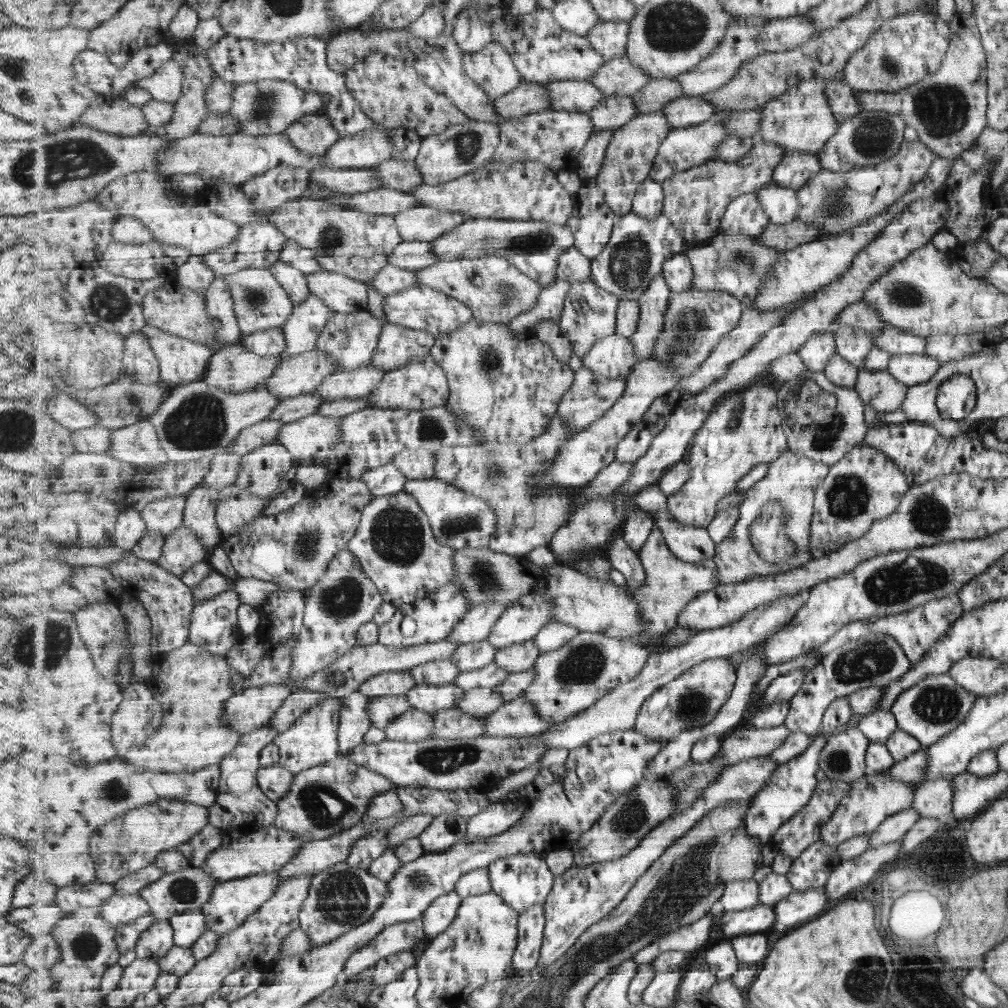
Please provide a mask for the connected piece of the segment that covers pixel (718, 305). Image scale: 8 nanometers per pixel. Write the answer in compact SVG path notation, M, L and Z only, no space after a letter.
M693 286L680 293L672 291L670 300L665 327L656 340L653 359L658 358L661 362L669 360L680 380L700 370L723 337L739 326L745 308L735 295L721 291L700 292Z

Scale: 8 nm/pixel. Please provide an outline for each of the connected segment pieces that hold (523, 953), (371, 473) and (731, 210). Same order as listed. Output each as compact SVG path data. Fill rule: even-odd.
M544 906L527 907L519 917L519 942L514 954L514 968L517 971L534 969L539 962L541 944L544 942Z
M390 463L368 470L362 476L362 480L366 481L369 490L376 498L393 496L405 491L408 478L395 464Z
M757 193L743 194L728 207L722 219L721 232L757 238L765 233L765 227L769 224L769 216L765 214Z

